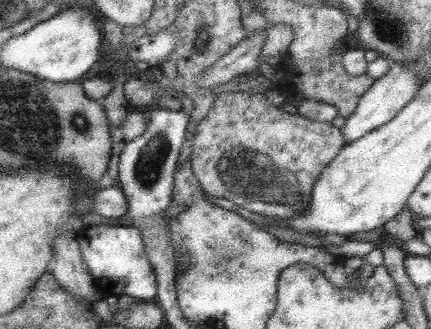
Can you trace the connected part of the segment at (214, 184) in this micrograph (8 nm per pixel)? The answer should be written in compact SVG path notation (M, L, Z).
M221 92L214 95L207 113L195 126L188 160L204 194L229 199L263 217L286 220L301 215L309 207L311 190L319 173L346 144L339 128L330 123L309 121L297 113L280 111L267 102L264 94Z

